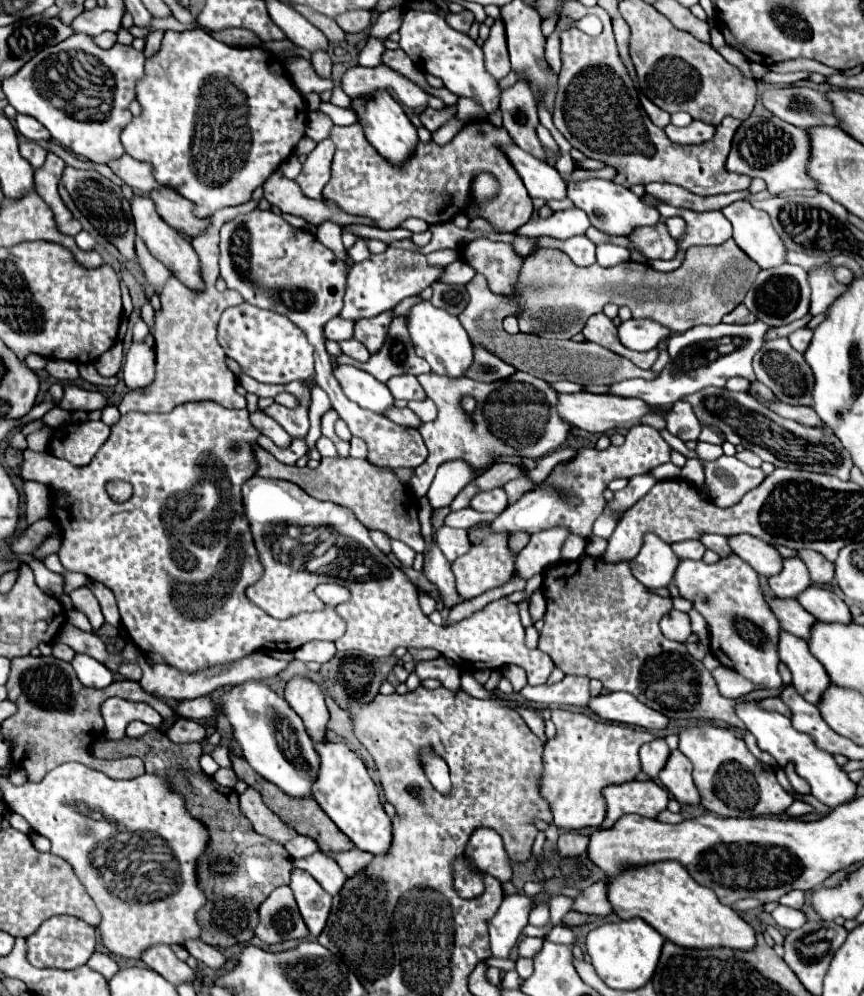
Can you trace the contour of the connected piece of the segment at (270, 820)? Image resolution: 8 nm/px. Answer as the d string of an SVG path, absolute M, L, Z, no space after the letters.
M248 789L240 795L240 811L252 821L254 829L260 835L272 841L278 841L280 845L288 843L298 835L294 829L290 829L288 825L282 825L282 821L274 817L274 813L264 805L260 793L254 789Z

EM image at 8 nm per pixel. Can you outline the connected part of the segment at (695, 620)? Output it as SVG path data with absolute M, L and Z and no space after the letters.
M692 609L688 615L690 615L690 621L692 621L692 629L694 629L694 633L698 633L698 637L700 637L698 641L704 643L704 645L708 645L710 637L708 637L708 627L706 627L704 617L702 617L696 609Z

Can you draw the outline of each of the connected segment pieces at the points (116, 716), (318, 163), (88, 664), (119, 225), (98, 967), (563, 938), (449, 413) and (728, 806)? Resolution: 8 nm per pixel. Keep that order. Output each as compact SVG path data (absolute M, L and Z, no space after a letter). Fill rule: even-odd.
M110 697L102 705L102 717L106 723L104 737L112 739L112 741L124 739L126 727L132 721L144 721L150 725L159 725L162 722L160 714L152 709L148 703L126 701L126 699L118 699L118 697Z
M324 139L316 145L312 153L308 153L308 159L302 165L302 173L296 177L296 183L304 191L304 195L312 199L322 197L322 189L330 179L330 163L334 157L334 143L330 139Z
M76 655L72 659L72 667L74 667L80 683L86 685L86 687L102 689L102 687L106 687L106 685L110 685L114 681L110 669L106 669L100 661L96 661L96 659L88 657L88 655Z
M66 167L64 175L62 175L62 183L66 187L66 191L70 193L72 201L76 203L76 207L80 209L80 213L94 225L94 229L106 239L110 241L124 259L132 261L136 259L134 255L134 225L132 225L132 213L130 213L130 205L128 199L124 197L122 189L118 185L114 185L110 179L102 177L98 171L92 169L74 169L74 167Z
M94 953L94 955L88 959L86 965L88 965L90 969L102 973L106 979L110 979L110 977L118 971L118 963L116 963L110 955L106 955L106 953Z
M560 923L560 925L556 925L556 927L548 933L548 941L574 947L574 945L576 945L576 935L574 935L574 931L572 931L568 925L562 925L562 923Z
M516 371L510 379L494 383L478 383L468 377L448 381L436 373L418 375L418 381L436 403L438 417L432 423L422 423L418 429L428 447L428 459L416 469L416 477L412 477L412 493L416 498L426 495L438 467L446 461L462 459L480 475L504 455L540 459L560 449L572 429L556 411L560 393L548 381L524 371ZM466 395L476 399L476 409L470 417L462 407L462 397Z
M714 725L694 727L680 733L678 747L694 765L694 783L700 791L700 803L720 817L758 817L780 815L792 805L788 795L776 781L774 769L758 761L746 747L744 739L736 737L728 729Z

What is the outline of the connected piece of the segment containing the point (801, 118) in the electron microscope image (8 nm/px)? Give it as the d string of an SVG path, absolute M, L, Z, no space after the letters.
M784 87L768 89L762 93L762 103L776 117L808 129L808 127L840 127L840 119L834 115L834 107L828 97L810 87Z

